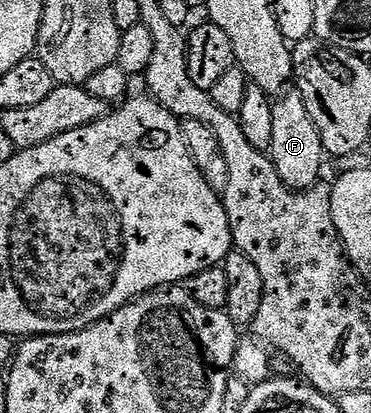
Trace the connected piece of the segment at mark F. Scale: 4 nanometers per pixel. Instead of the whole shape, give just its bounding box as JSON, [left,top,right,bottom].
[268,90,324,190]

